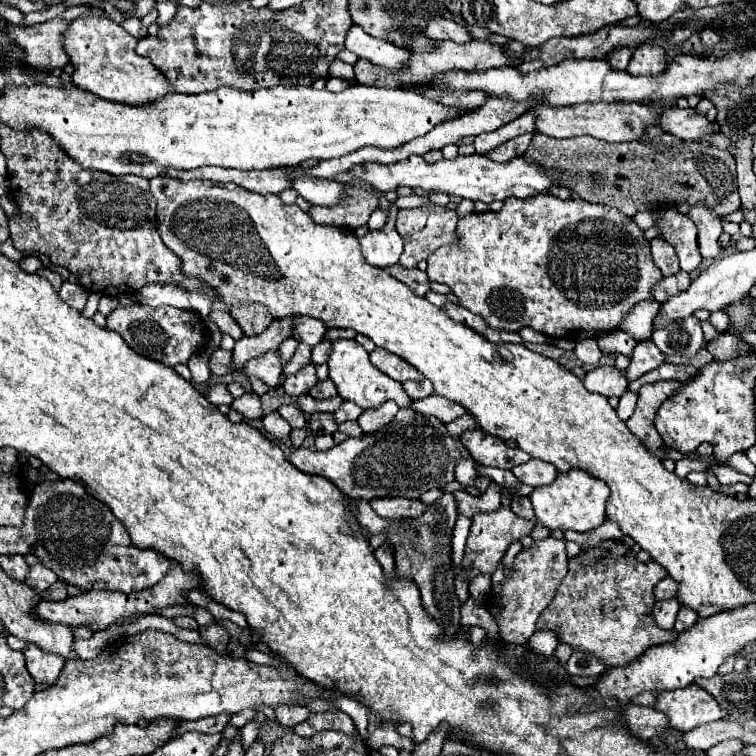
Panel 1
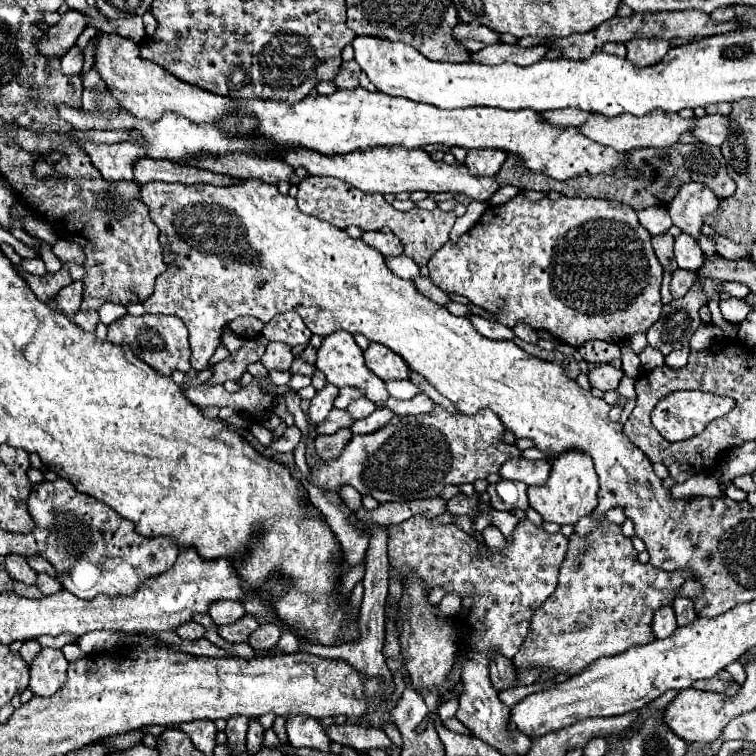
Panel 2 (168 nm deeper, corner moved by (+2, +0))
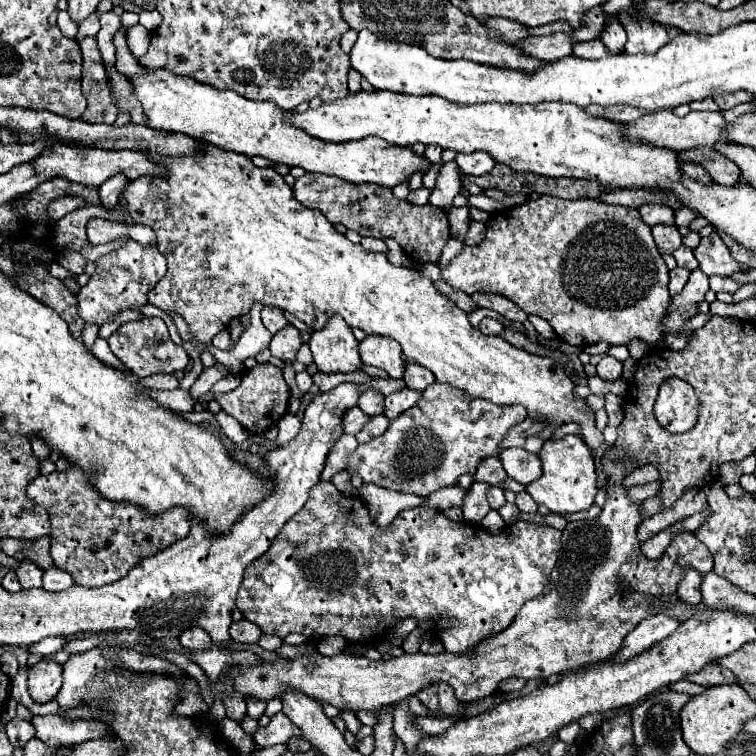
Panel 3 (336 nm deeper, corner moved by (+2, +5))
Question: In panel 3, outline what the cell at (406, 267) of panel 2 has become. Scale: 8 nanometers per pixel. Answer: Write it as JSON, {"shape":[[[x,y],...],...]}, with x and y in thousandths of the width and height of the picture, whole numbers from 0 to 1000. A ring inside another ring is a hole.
{"shape":[[[479,313],[479,327],[484,329],[484,332],[489,332],[489,335],[511,335],[513,332],[513,327],[511,327],[511,321],[505,319],[505,316],[495,316],[495,313]]]}

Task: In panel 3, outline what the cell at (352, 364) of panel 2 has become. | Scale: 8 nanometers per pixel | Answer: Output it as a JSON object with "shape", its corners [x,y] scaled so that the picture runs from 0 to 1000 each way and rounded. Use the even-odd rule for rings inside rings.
{"shape":[[[439,419],[429,435],[415,438],[407,459],[423,493],[463,493],[479,485],[474,451],[452,419]]]}

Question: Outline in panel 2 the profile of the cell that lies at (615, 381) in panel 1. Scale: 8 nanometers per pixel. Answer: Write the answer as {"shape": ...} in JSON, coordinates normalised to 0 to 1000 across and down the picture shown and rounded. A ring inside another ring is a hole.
{"shape":[[[794,481],[778,492],[778,500],[780,500],[783,513],[791,513],[796,519],[815,516],[820,508],[820,500],[823,500],[823,489],[812,487],[807,481]]]}

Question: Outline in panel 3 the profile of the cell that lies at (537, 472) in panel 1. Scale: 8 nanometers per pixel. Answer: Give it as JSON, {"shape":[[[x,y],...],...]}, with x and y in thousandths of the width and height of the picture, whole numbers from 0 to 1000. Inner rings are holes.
{"shape":[[[669,594],[661,602],[661,610],[664,610],[672,631],[690,642],[701,642],[704,636],[709,636],[717,628],[717,612],[714,612],[712,602],[696,597],[696,594]]]}

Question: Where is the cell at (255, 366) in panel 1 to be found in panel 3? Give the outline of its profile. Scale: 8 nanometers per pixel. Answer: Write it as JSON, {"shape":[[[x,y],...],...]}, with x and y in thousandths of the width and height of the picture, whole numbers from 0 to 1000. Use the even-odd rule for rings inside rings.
{"shape":[[[378,430],[376,435],[370,435],[360,451],[357,451],[357,464],[362,472],[373,475],[373,478],[389,478],[392,472],[392,464],[397,462],[399,456],[399,446],[397,446],[397,438],[386,430]]]}

